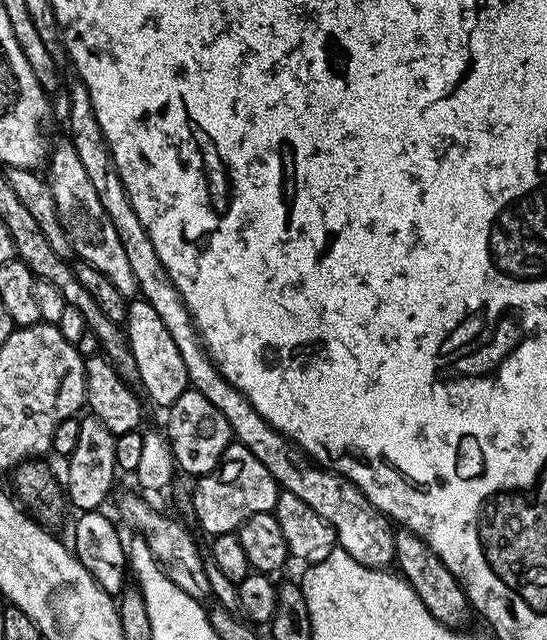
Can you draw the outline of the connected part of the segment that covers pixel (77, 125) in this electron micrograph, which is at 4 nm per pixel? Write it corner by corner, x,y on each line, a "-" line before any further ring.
72,82
71,111
67,114
67,126
71,129
69,141
97,192
97,200
101,200
101,208
105,208
105,216
109,216
109,220
113,220
113,228
117,228
121,248
125,248
129,268
133,268
135,285
142,301
148,302
156,310
157,316
161,316
161,324
169,328
169,336
173,336
173,344
177,344
177,352
181,352
181,360
185,360
188,383
194,390
201,392
201,396
205,396
209,404
218,408
225,420
229,420
232,435
242,446
249,448
249,452
253,452
253,456
257,456
257,460
261,460
265,468
269,468
278,486
293,492
293,496
300,500
305,500
305,504
309,504
309,508
313,508
313,512
321,516
321,520
335,528
338,549
349,552
349,556
353,556
353,560
357,560
357,564
362,566
374,570
390,567
395,560
395,530
391,519
368,500
365,492
357,488
357,484
353,484
341,474
336,474
330,468
313,464
302,448
278,430
274,430
252,408
245,395
225,380
219,367
211,361
181,292
177,292
169,272
165,272
165,264
161,264
161,256
157,256
157,248
153,248
153,240
149,240
145,224
141,224
141,220
137,220
137,212
133,212
133,204
125,192
121,172
117,172
117,164
105,140
105,132
101,132
101,124
97,124
89,92
83,82

